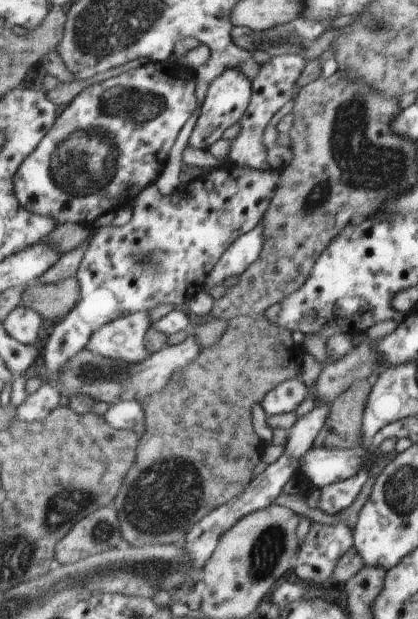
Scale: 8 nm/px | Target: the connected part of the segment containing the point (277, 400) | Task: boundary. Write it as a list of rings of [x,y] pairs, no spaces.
[[[302,378],[286,380],[282,385],[268,393],[264,399],[263,410],[266,416],[292,414],[308,396],[308,387]]]

